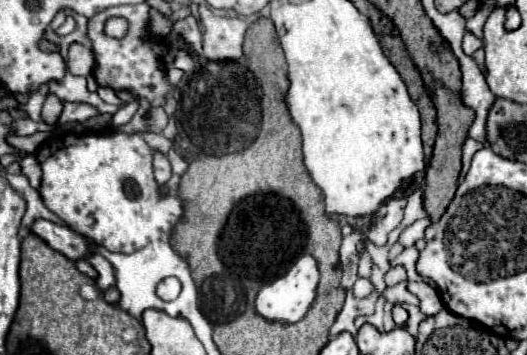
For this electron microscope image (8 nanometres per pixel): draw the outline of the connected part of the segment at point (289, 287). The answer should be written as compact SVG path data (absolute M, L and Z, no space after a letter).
M302 254L296 264L278 280L262 286L256 294L256 312L270 320L270 322L280 322L280 324L296 324L300 322L306 312L312 308L316 296L318 296L318 282L320 282L320 270L318 262L312 254Z

